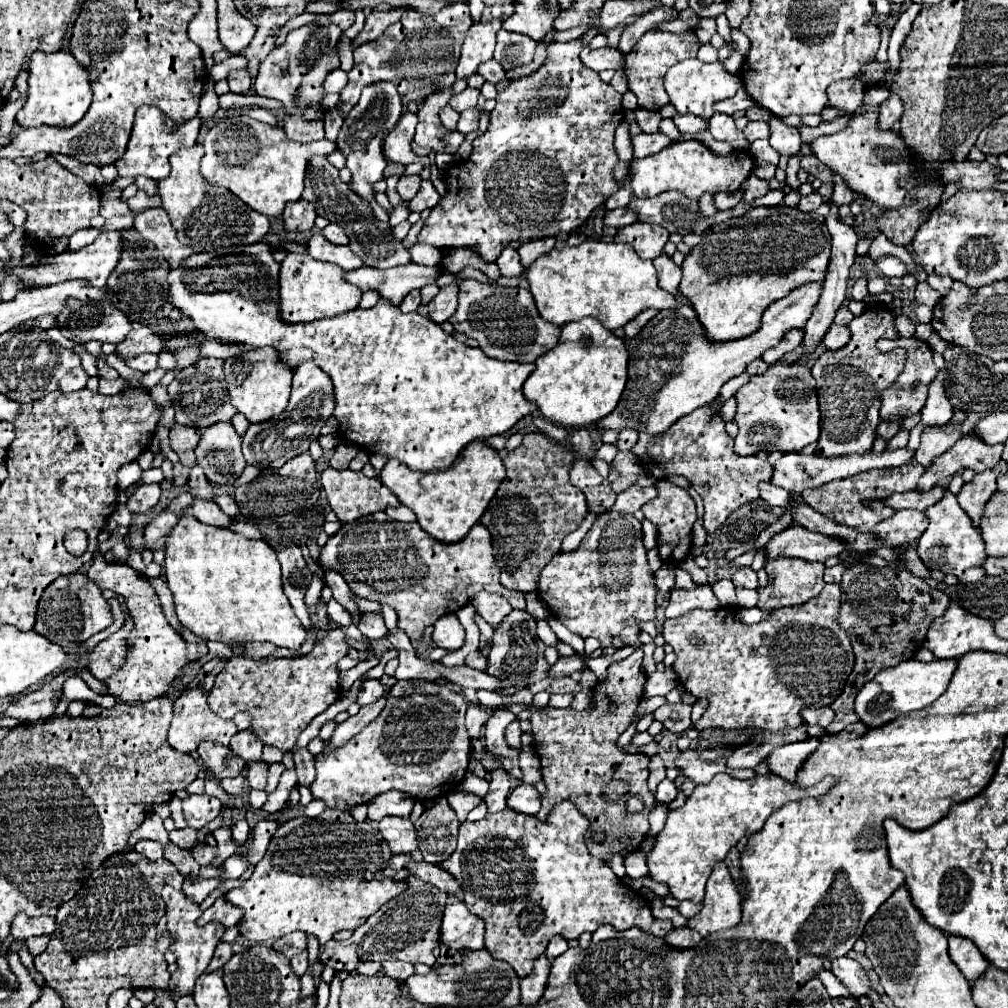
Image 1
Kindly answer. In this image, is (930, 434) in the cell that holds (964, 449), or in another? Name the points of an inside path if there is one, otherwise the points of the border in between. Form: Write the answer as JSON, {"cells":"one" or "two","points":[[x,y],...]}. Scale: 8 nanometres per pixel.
{"cells":"two","points":[[925,468],[930,467],[931,460],[935,456],[942,455],[943,452],[953,447],[954,443],[957,443],[965,435]]}

